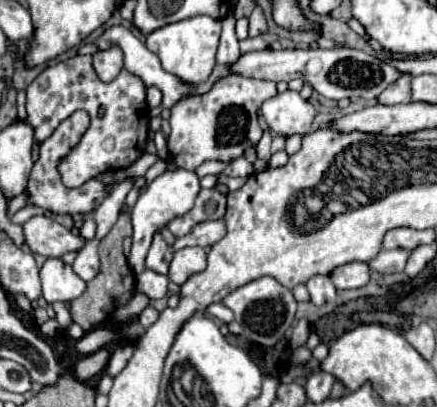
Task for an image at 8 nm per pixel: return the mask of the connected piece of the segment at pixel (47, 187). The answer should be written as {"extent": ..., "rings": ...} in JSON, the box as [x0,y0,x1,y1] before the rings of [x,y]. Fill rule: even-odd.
{"extent":[26,111,104,215],"rings":[[[76,111],[74,115],[70,115],[68,119],[64,119],[58,129],[42,143],[38,143],[38,161],[34,163],[34,169],[30,173],[30,181],[28,181],[28,187],[26,187],[26,195],[28,195],[28,203],[36,205],[36,207],[42,207],[46,211],[52,211],[52,213],[68,213],[68,215],[76,215],[76,213],[92,213],[104,199],[104,185],[100,181],[88,181],[84,183],[82,187],[78,189],[70,189],[62,183],[60,179],[60,171],[58,171],[58,165],[60,161],[80,143],[82,135],[86,133],[90,125],[90,117],[86,111]]]}

